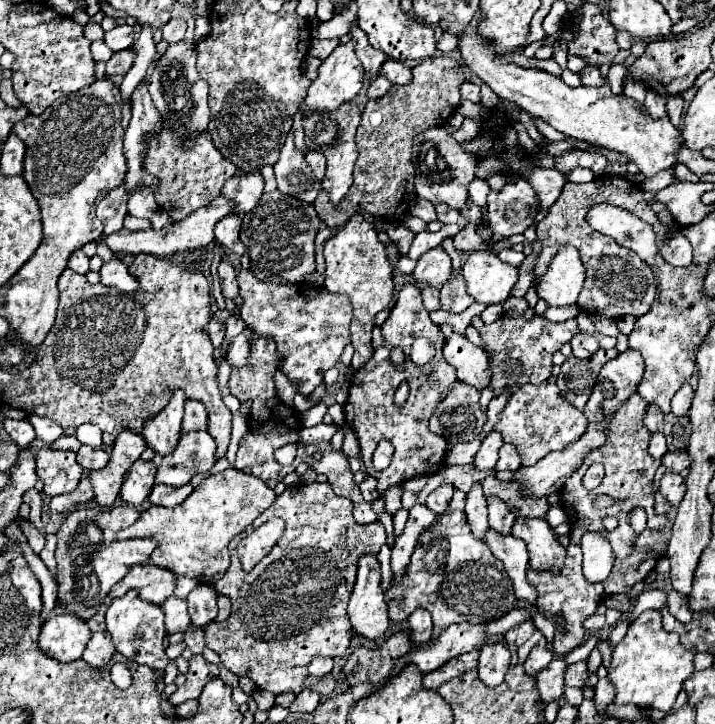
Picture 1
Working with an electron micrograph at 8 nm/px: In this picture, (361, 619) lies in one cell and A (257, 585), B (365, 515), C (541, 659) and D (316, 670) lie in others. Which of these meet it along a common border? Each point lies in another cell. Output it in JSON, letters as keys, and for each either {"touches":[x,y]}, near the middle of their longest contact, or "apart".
{"A":{"touches":[353,586]},"B":"apart","C":"apart","D":"apart"}

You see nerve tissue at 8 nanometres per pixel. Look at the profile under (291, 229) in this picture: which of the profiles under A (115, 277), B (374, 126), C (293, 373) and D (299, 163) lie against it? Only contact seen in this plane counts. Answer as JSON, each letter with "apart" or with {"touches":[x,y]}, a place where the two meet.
{"A":"apart","B":{"touches":[317,213]},"C":{"touches":[259,279]},"D":{"touches":[294,197]}}

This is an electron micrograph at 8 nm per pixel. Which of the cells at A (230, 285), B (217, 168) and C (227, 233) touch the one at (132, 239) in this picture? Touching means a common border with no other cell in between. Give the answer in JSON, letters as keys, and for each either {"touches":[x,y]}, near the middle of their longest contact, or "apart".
{"A":"apart","B":{"touches":[199,208]},"C":{"touches":[218,221]}}

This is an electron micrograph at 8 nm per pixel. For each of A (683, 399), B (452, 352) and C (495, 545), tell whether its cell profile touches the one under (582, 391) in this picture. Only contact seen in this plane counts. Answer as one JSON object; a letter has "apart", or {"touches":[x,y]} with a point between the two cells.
{"A":"apart","B":"apart","C":"apart"}

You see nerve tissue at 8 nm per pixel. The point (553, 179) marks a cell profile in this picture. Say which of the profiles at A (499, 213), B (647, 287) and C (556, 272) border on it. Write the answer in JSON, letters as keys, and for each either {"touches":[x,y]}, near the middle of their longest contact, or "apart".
{"A":{"touches":[533,190]},"B":{"touches":[558,197]},"C":"apart"}

